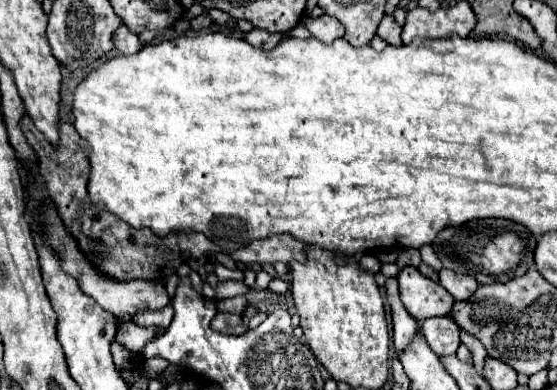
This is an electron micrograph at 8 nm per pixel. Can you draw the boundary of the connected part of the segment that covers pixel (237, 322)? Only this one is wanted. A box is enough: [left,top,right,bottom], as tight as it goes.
[212,313,248,335]

